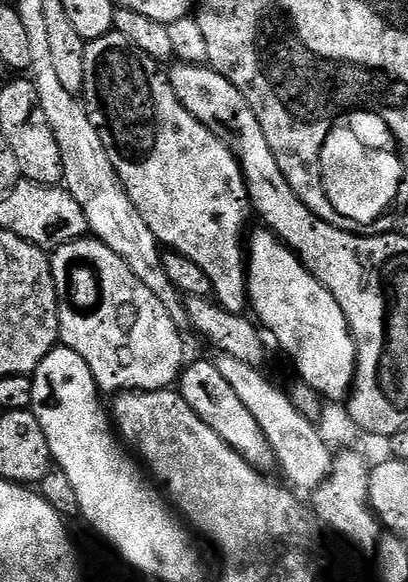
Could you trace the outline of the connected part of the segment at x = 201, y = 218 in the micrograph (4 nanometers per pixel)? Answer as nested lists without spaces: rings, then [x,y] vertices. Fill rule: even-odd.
[[[112,30],[108,35],[92,40],[86,46],[85,52],[87,53],[87,73],[85,74],[83,88],[85,112],[87,117],[91,117],[91,125],[95,125],[95,129],[101,132],[101,140],[105,142],[105,146],[112,152],[111,163],[115,165],[117,176],[121,178],[121,183],[125,186],[127,197],[131,197],[135,209],[139,209],[139,217],[143,217],[143,221],[147,221],[147,229],[151,229],[151,233],[155,233],[158,244],[162,248],[195,261],[199,265],[199,269],[203,269],[203,273],[207,273],[207,277],[213,286],[215,302],[223,310],[237,315],[242,314],[249,302],[247,230],[245,231],[245,226],[249,223],[249,215],[251,219],[251,204],[249,202],[249,190],[245,184],[245,174],[239,165],[239,161],[233,155],[233,150],[219,137],[215,137],[215,133],[211,133],[211,129],[207,129],[207,125],[203,125],[195,117],[191,117],[191,113],[187,113],[187,109],[183,109],[179,97],[175,97],[175,93],[171,89],[168,74],[163,70],[162,64],[156,63],[150,55],[143,53],[143,49],[139,49],[130,39],[123,37],[118,31]]]

